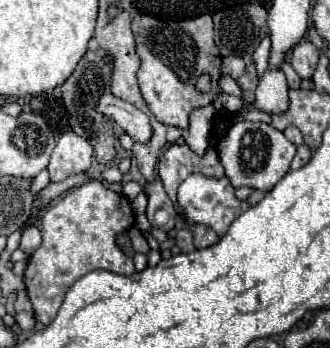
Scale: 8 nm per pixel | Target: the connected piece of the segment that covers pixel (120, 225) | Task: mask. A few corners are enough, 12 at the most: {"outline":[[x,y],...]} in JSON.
{"outline":[[96,179],[40,219],[28,259],[36,321],[50,325],[76,279],[132,275],[118,233],[136,217]]}

